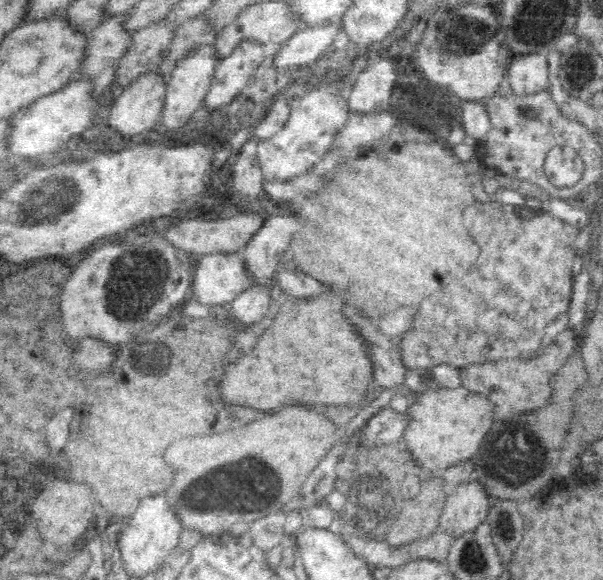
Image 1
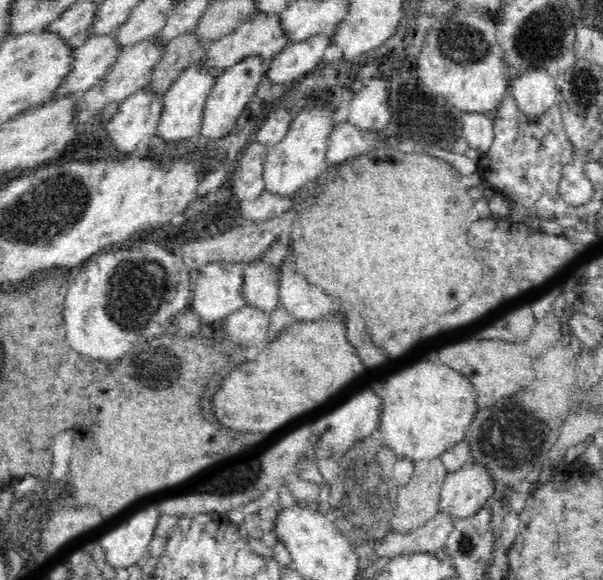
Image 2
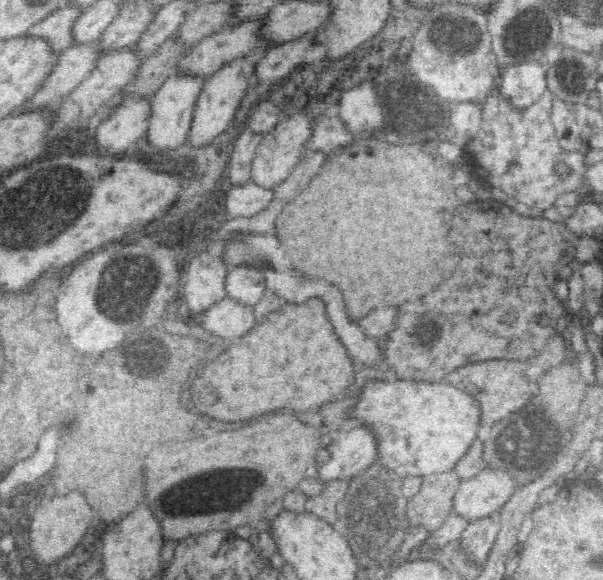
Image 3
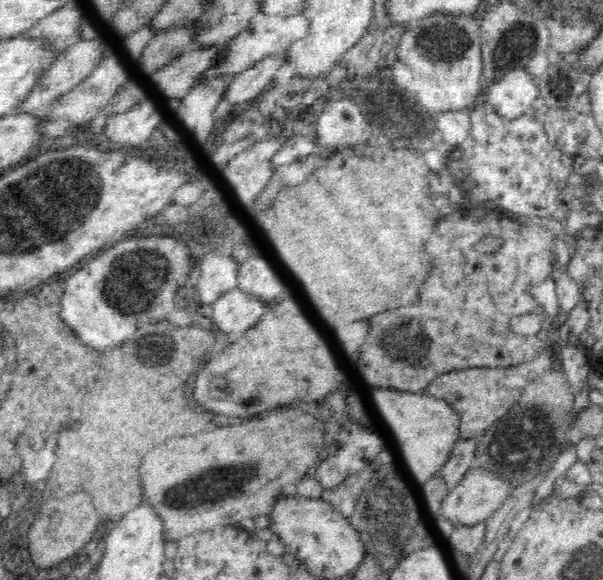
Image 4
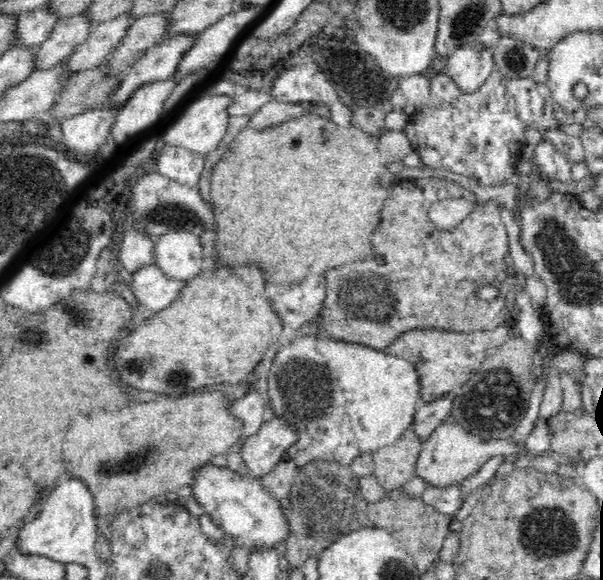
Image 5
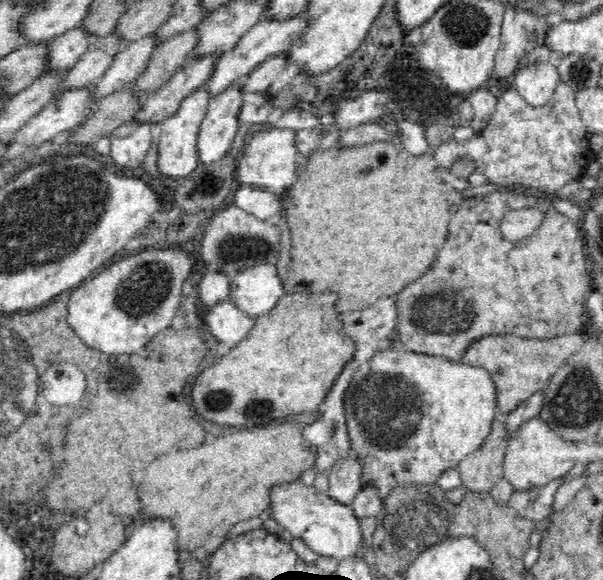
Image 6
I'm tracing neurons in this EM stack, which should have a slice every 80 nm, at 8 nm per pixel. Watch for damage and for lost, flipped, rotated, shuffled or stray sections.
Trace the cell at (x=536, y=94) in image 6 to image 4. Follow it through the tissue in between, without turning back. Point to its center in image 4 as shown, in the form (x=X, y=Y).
(x=514, y=94)

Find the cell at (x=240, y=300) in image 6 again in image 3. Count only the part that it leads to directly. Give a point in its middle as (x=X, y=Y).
(x=248, y=284)

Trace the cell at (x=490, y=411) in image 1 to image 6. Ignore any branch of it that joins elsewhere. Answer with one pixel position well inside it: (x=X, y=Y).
(x=410, y=416)

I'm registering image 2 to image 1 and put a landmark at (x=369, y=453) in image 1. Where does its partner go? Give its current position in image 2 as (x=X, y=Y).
(x=358, y=435)

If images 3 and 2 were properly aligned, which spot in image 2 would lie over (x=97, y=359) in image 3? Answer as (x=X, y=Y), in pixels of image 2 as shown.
(x=103, y=368)

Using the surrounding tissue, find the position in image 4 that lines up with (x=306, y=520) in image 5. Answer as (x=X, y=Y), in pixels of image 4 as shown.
(x=373, y=539)

